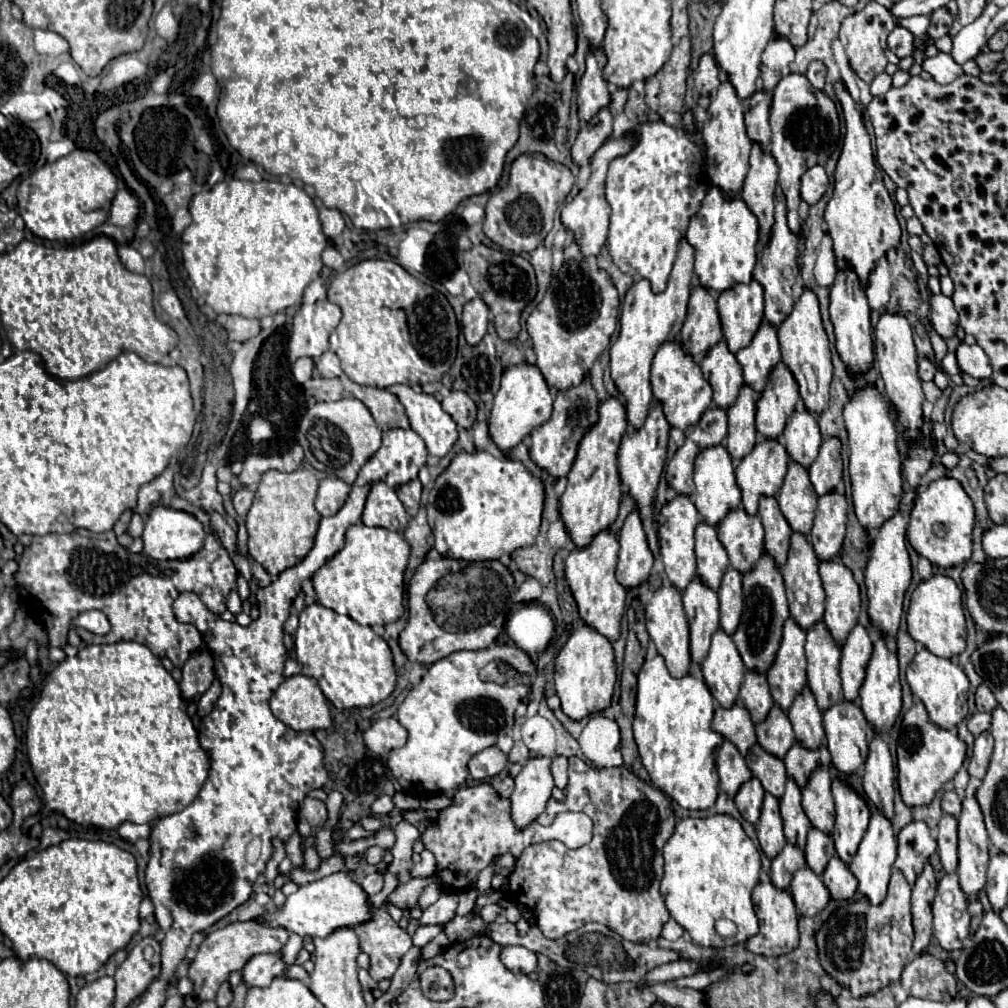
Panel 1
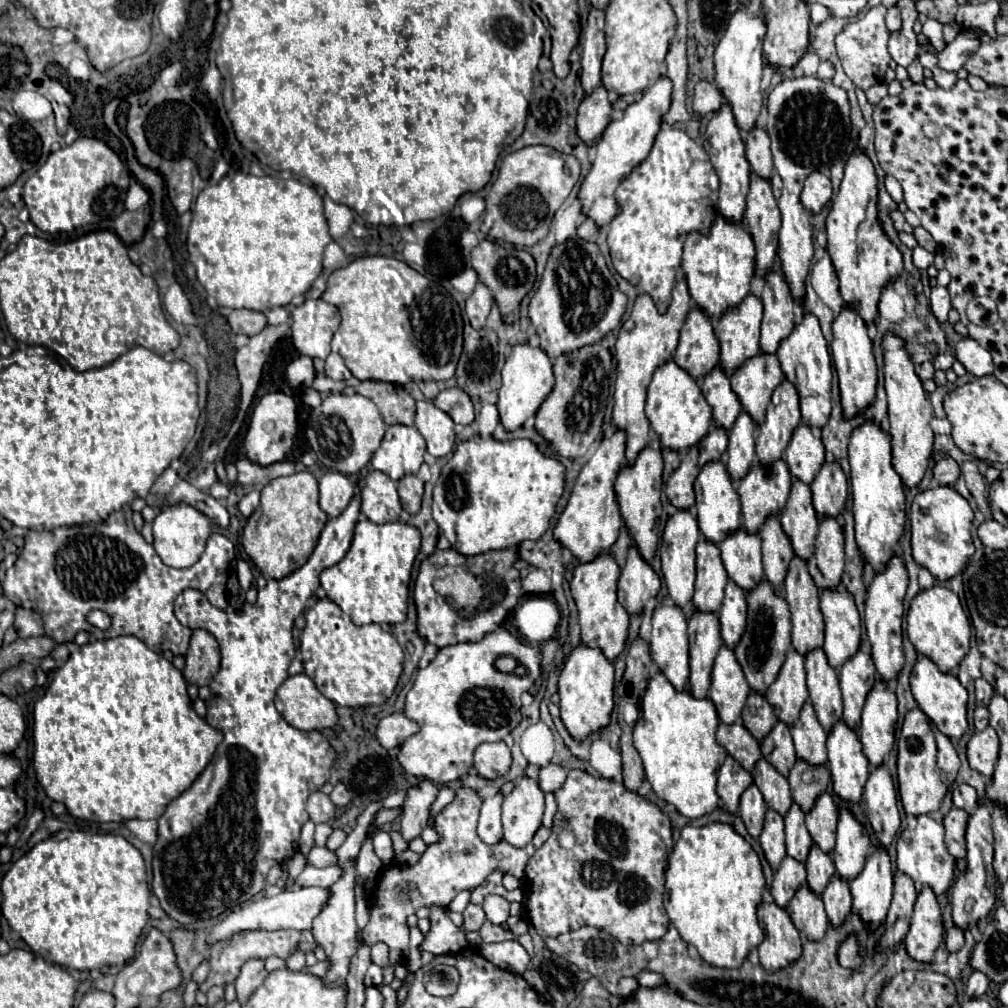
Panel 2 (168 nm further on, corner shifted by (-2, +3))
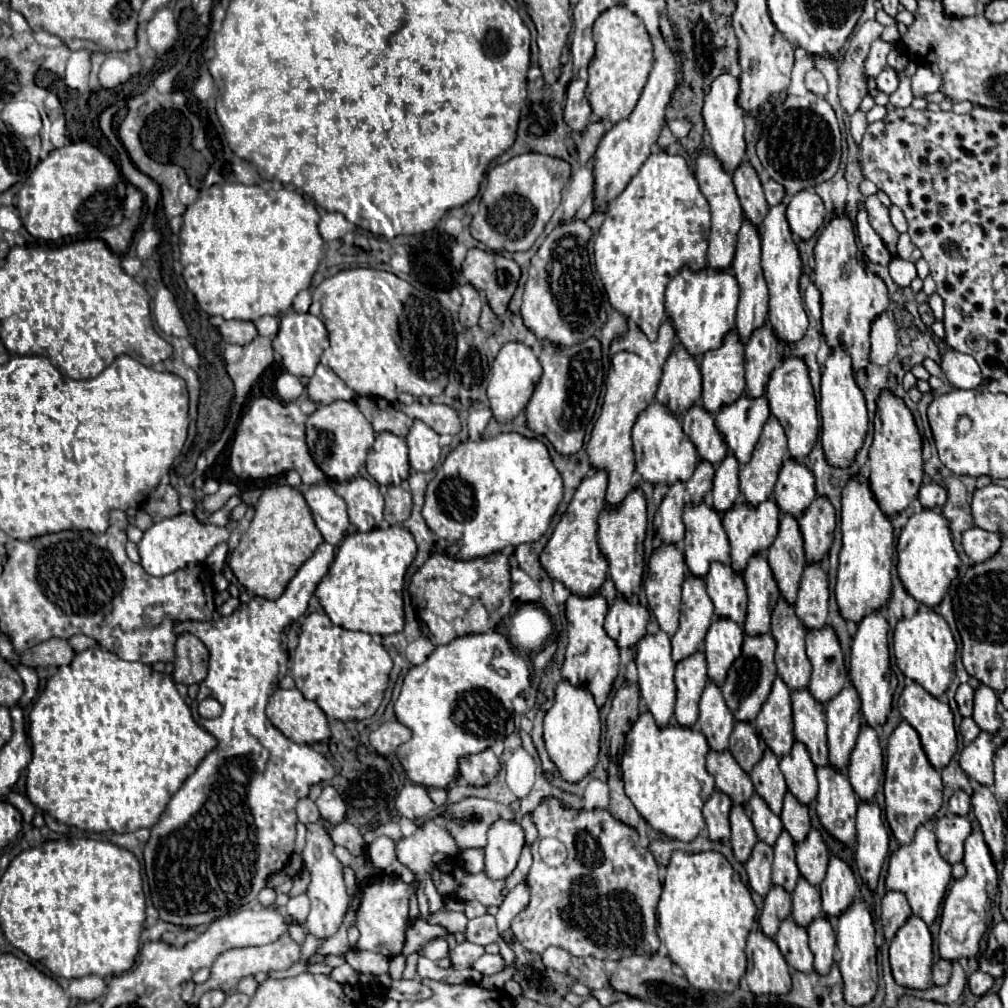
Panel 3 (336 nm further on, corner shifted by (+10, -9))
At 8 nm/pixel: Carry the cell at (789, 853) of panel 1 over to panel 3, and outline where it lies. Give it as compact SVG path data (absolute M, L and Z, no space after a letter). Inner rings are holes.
M772 887L770 893L764 897L764 909L760 913L760 929L766 937L774 937L778 933L780 921L790 917L792 913L792 899L782 887Z

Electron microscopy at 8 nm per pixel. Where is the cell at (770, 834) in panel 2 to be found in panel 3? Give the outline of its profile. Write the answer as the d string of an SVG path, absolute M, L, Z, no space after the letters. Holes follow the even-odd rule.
M758 841L754 845L754 851L746 863L746 873L748 873L750 887L758 895L766 897L768 891L772 889L772 879L770 879L770 875L772 875L772 847L770 845L766 845L762 841Z

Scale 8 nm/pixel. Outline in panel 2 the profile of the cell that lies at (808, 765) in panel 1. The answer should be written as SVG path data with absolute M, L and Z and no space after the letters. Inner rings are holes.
M796 759L794 767L788 773L788 783L792 789L792 799L800 805L802 811L810 811L816 797L828 787L830 769L828 765L812 765L804 759Z

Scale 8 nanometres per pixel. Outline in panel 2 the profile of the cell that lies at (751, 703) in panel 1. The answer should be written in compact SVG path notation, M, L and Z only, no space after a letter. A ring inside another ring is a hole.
M750 691L744 711L742 711L742 723L744 727L760 741L774 725L776 725L776 715L774 709L768 705L766 697L762 693Z

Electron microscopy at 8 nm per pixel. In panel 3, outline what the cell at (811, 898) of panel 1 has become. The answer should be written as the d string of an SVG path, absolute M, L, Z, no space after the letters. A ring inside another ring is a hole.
M792 919L782 921L780 931L776 935L776 945L780 947L786 963L800 971L800 973L810 973L812 971L812 953L808 949L808 933L806 929L798 927Z

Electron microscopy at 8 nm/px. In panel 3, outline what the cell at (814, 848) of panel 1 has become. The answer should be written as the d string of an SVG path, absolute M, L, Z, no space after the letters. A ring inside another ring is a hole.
M800 877L794 893L792 893L792 919L800 927L808 927L816 917L822 915L820 891L810 885L804 877Z

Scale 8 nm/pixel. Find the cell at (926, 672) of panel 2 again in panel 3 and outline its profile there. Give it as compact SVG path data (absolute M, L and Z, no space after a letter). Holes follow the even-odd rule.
M910 681L902 695L900 695L900 701L898 701L898 709L902 713L902 717L918 731L920 735L920 743L922 743L922 749L930 761L930 765L934 769L944 769L952 755L956 753L956 730L954 726L954 717L952 717L952 711L948 707L948 703L932 697L930 693L926 693L918 683Z

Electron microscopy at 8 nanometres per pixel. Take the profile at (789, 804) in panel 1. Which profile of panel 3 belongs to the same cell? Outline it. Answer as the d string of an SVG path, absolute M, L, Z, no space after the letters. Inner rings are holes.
M782 831L774 845L774 863L772 863L772 883L780 885L784 891L792 893L800 879L800 871L794 859L794 841L788 831Z

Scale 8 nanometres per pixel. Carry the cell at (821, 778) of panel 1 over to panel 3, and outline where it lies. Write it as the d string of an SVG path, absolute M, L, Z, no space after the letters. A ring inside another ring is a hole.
M812 829L808 837L796 845L796 865L808 883L816 887L822 883L828 867L828 849L816 829Z

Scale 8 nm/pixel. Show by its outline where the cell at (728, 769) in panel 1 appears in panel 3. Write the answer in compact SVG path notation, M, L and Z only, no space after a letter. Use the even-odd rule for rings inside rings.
M714 791L714 795L706 801L702 813L708 827L708 837L712 841L722 841L722 843L730 841L730 823L728 823L730 807L732 807L730 799L720 791Z

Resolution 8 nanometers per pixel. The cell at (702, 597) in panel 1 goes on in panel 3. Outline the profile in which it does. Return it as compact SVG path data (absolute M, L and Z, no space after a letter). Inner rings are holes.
M694 653L676 665L676 721L694 727L698 721L698 701L708 683L704 653Z

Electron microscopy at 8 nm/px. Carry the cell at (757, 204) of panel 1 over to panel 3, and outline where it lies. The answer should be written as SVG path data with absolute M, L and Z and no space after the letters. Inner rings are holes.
M744 219L744 225L738 233L738 245L736 245L736 257L732 263L732 275L736 277L736 281L740 285L736 333L738 333L740 341L746 345L748 337L752 337L752 333L756 329L766 325L766 317L768 317L768 287L766 287L762 267L760 267L760 233L748 219Z

